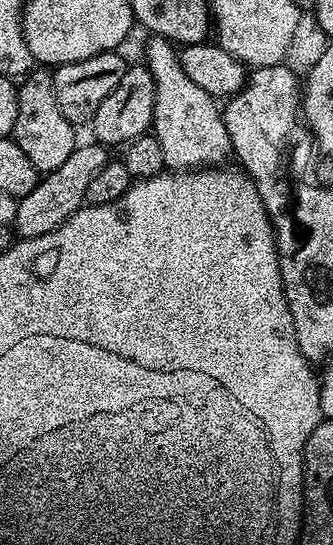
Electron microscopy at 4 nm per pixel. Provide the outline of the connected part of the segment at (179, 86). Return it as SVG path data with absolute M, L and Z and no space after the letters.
M152 36L147 45L147 58L145 64L148 71L153 75L155 84L155 102L153 103L153 119L151 129L157 143L161 143L161 151L165 155L165 166L171 171L194 171L204 167L219 167L224 164L226 157L232 156L231 140L229 131L225 131L223 111L220 102L197 87L189 75L185 75L185 69L179 62L179 49L172 42L163 37Z

